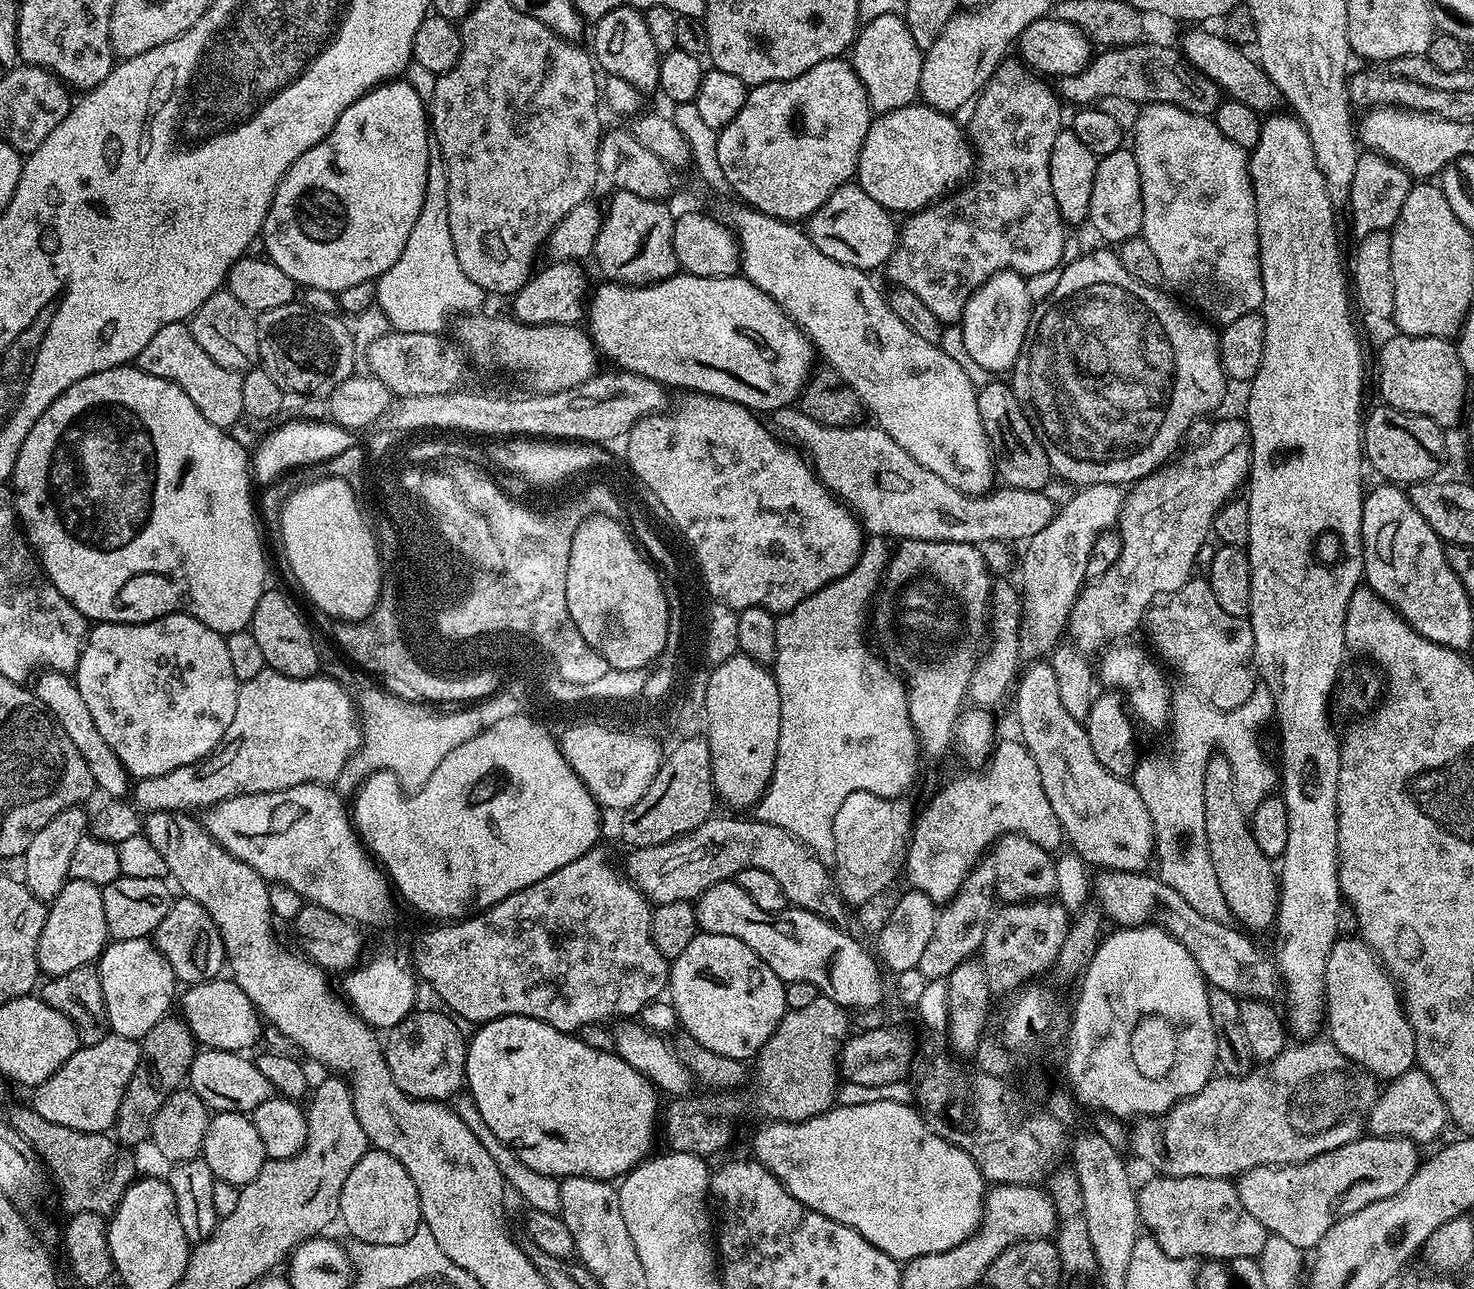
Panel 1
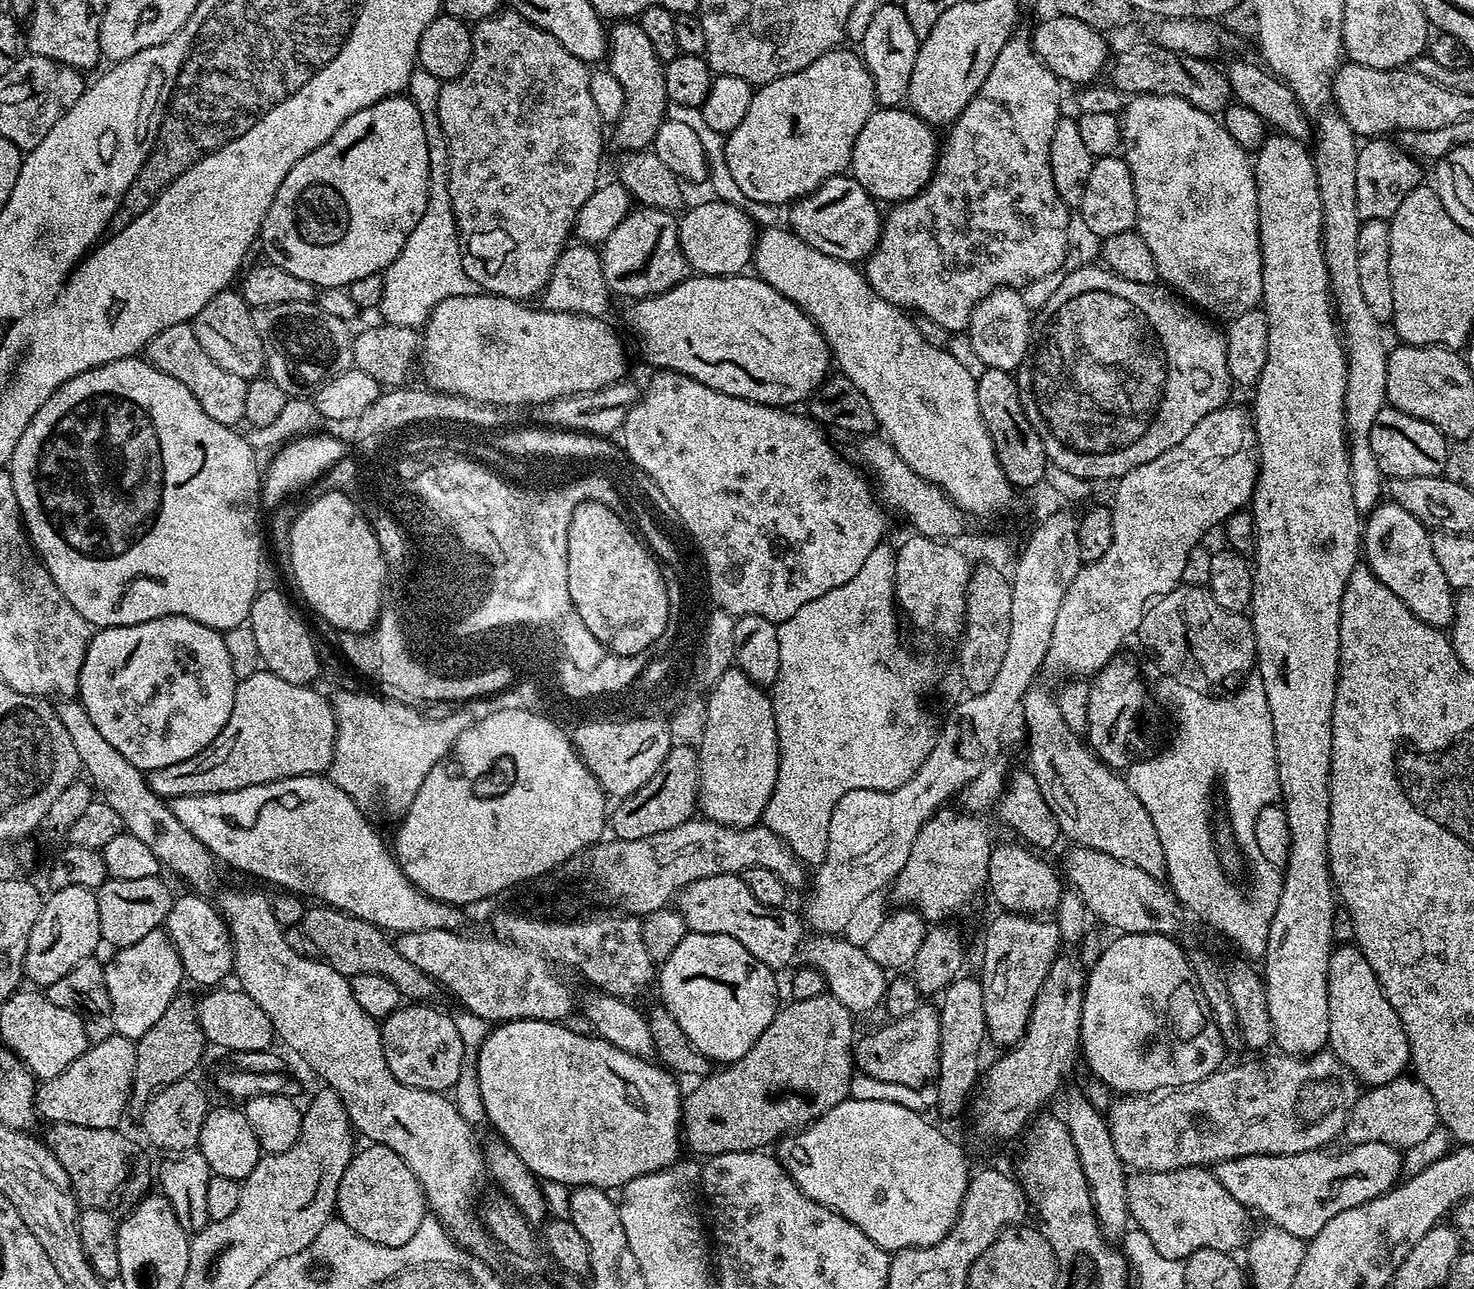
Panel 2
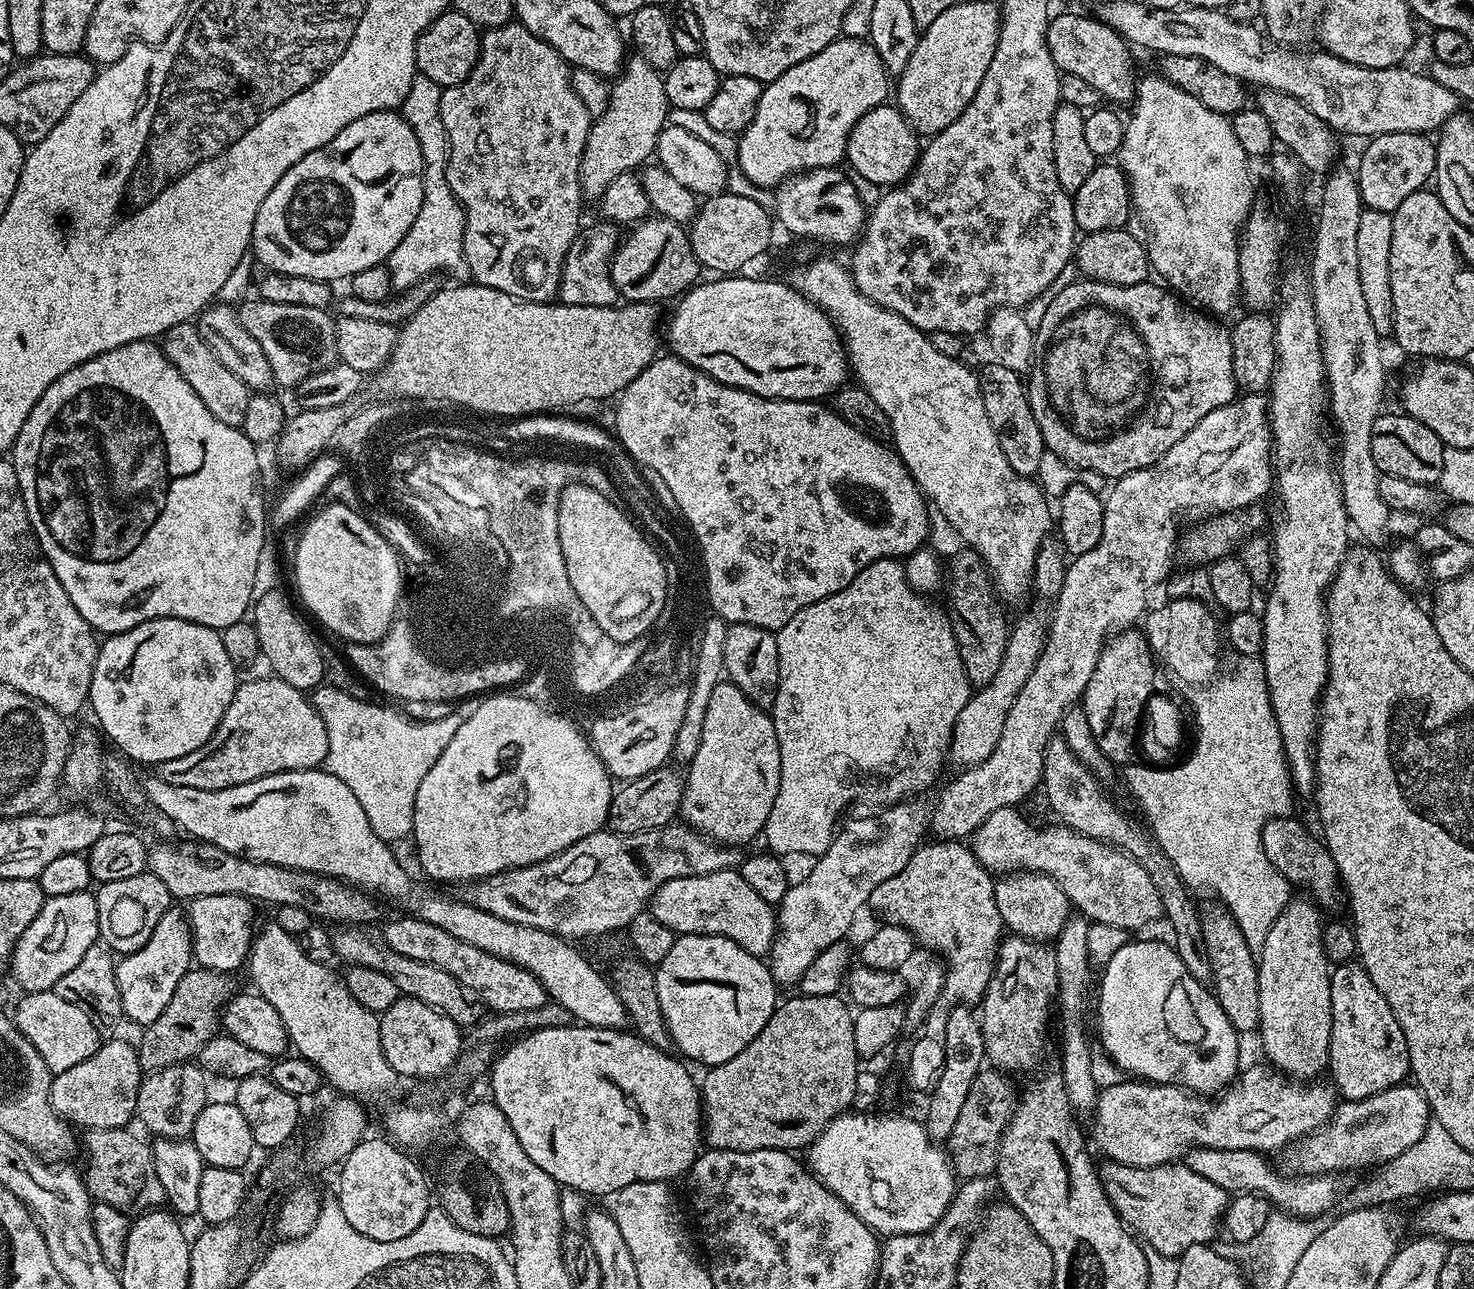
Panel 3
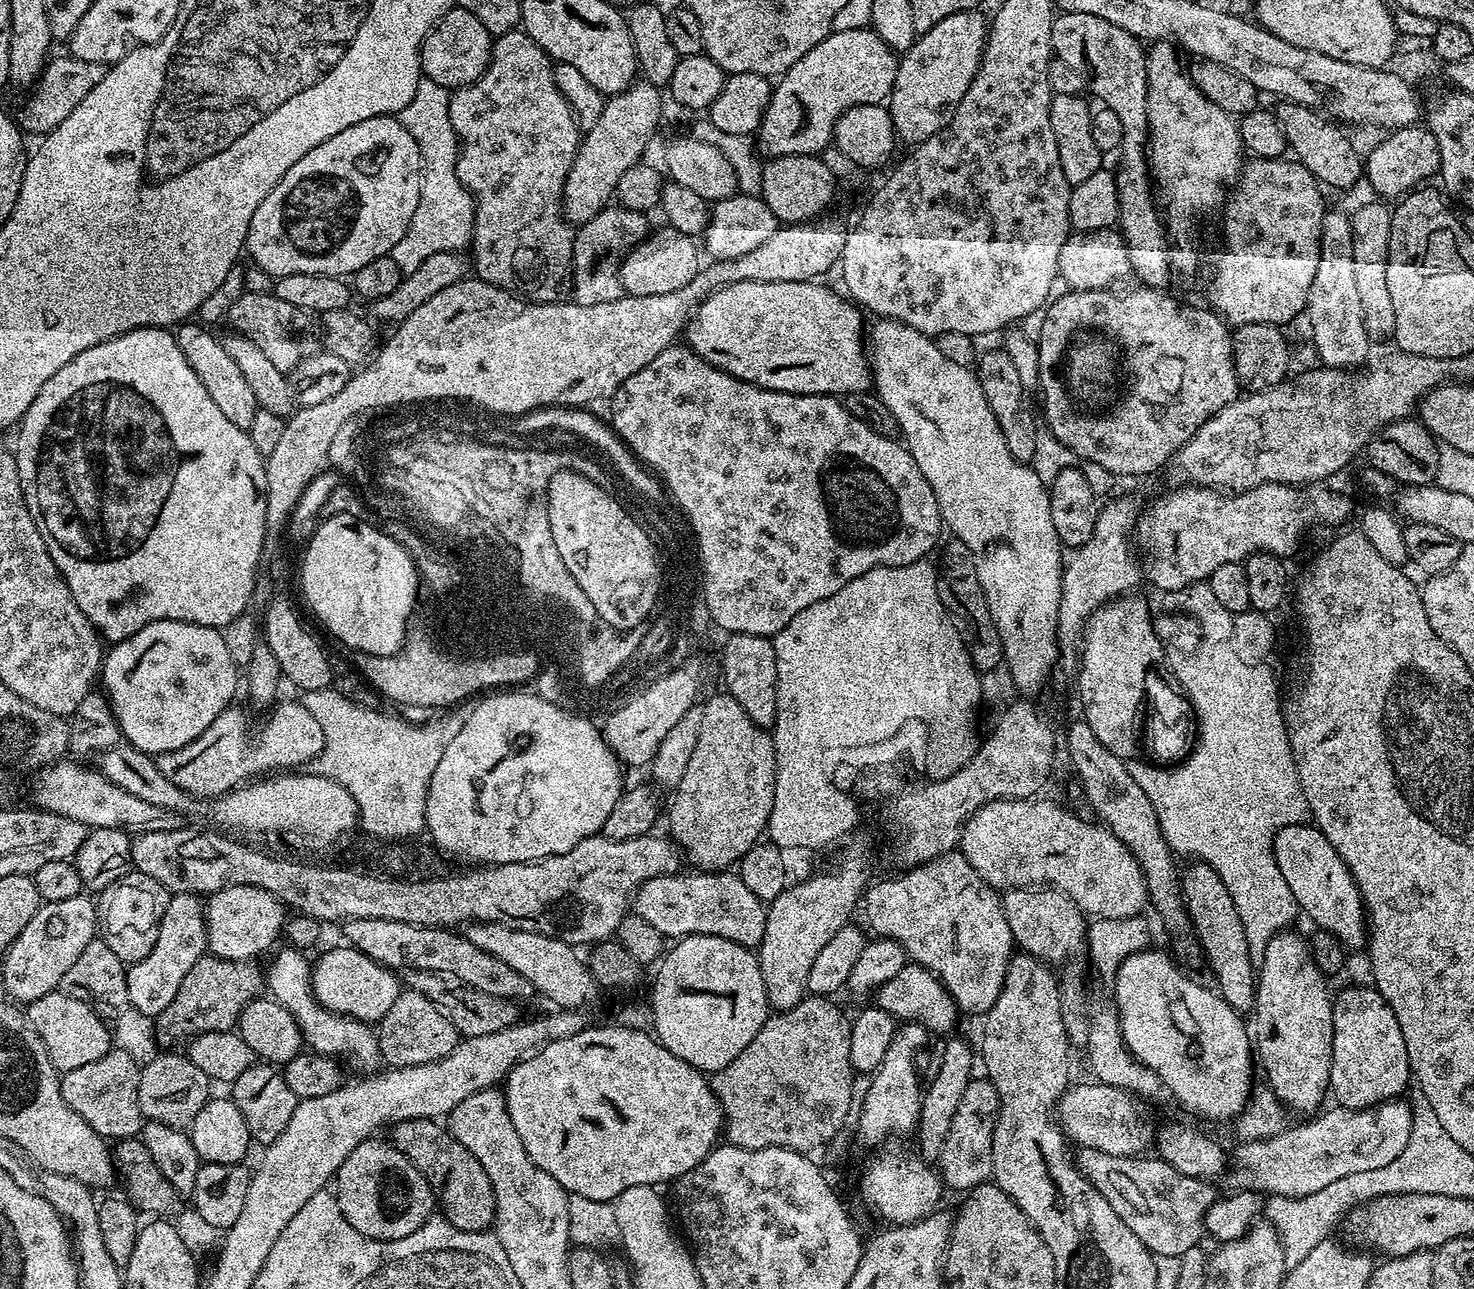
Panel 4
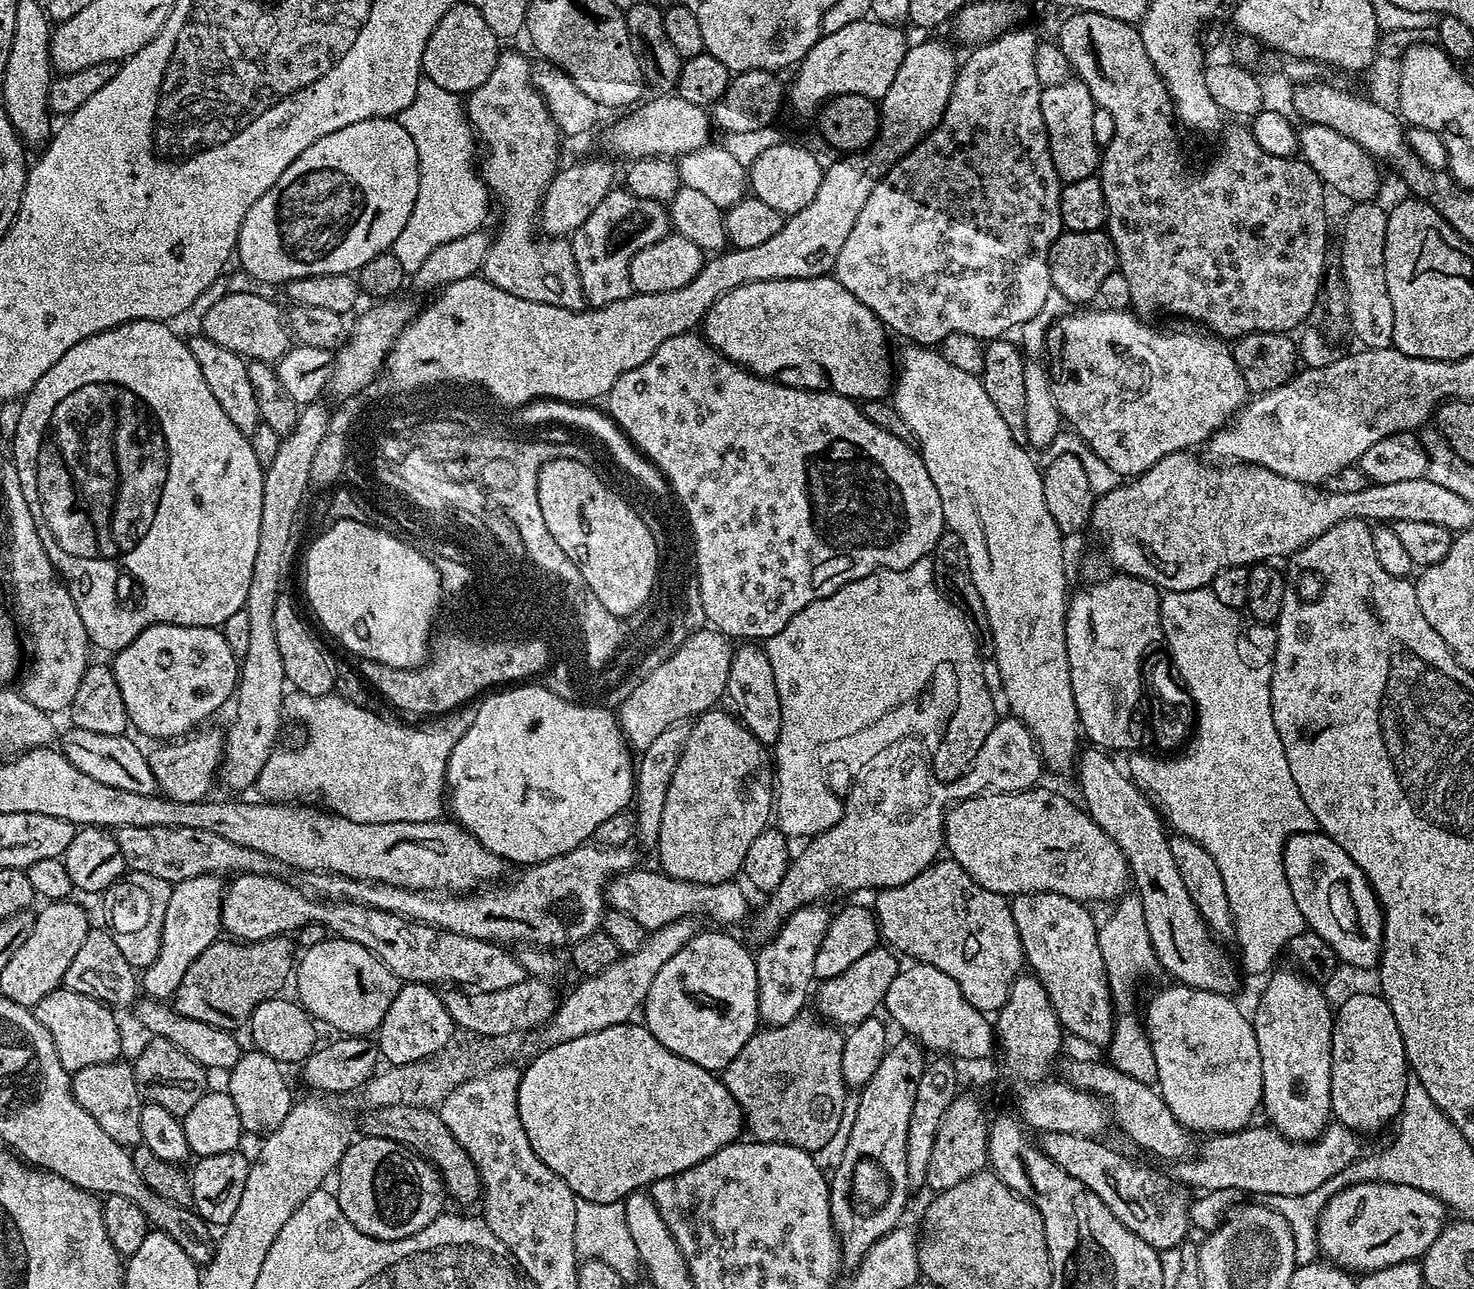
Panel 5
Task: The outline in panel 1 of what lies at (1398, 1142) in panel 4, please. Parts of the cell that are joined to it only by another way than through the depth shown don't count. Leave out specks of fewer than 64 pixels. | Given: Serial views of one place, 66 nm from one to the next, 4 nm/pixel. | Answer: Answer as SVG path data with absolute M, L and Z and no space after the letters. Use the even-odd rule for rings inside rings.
M1413 1066L1406 1074L1402 1074L1397 1080L1391 1081L1388 1088L1379 1093L1376 1104L1368 1115L1367 1131L1374 1136L1401 1136L1407 1140L1416 1141L1417 1145L1425 1146L1431 1140L1436 1140L1444 1132L1444 1127L1449 1127L1448 1107L1442 1102L1442 1094L1434 1086L1434 1082L1425 1072L1421 1072L1419 1067Z

